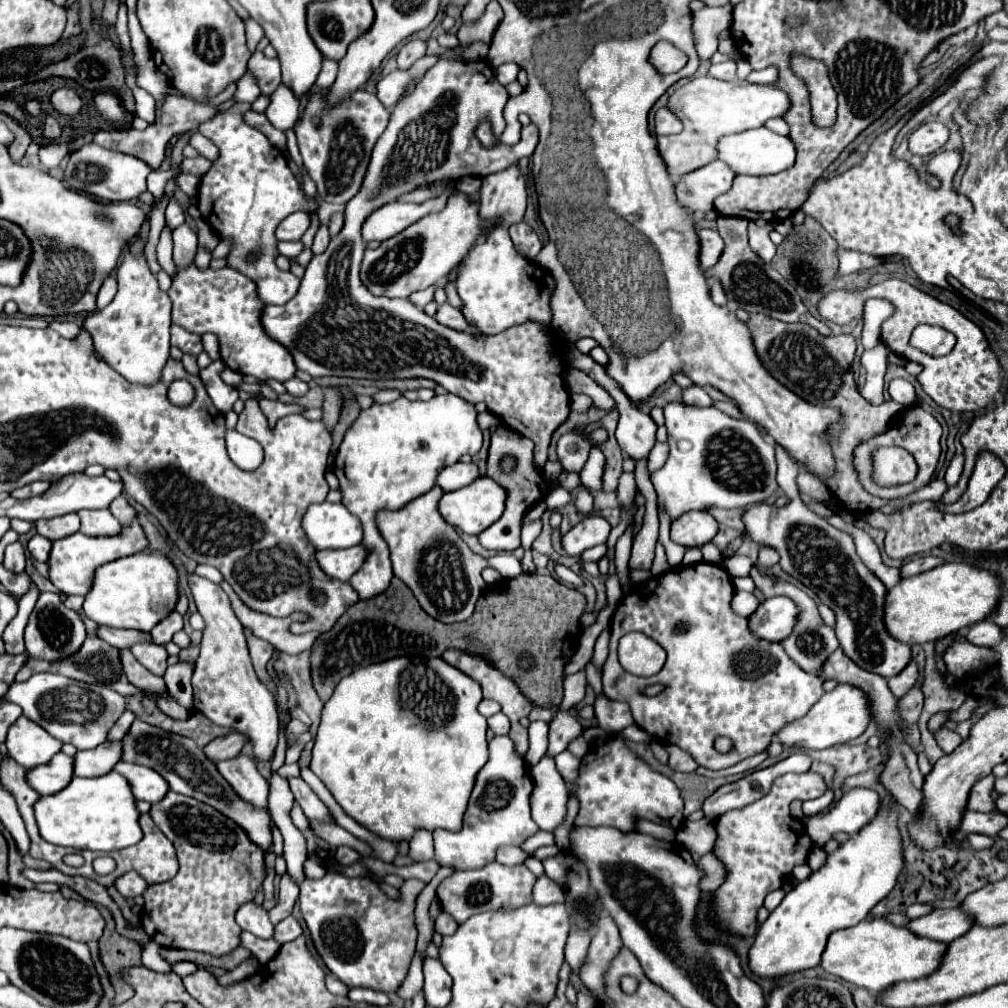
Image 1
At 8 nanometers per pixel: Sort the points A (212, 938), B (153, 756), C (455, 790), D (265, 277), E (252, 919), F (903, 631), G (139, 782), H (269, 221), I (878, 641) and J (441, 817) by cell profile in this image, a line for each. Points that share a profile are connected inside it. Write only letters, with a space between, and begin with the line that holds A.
A
B
C J
D H
E
F
G
I

